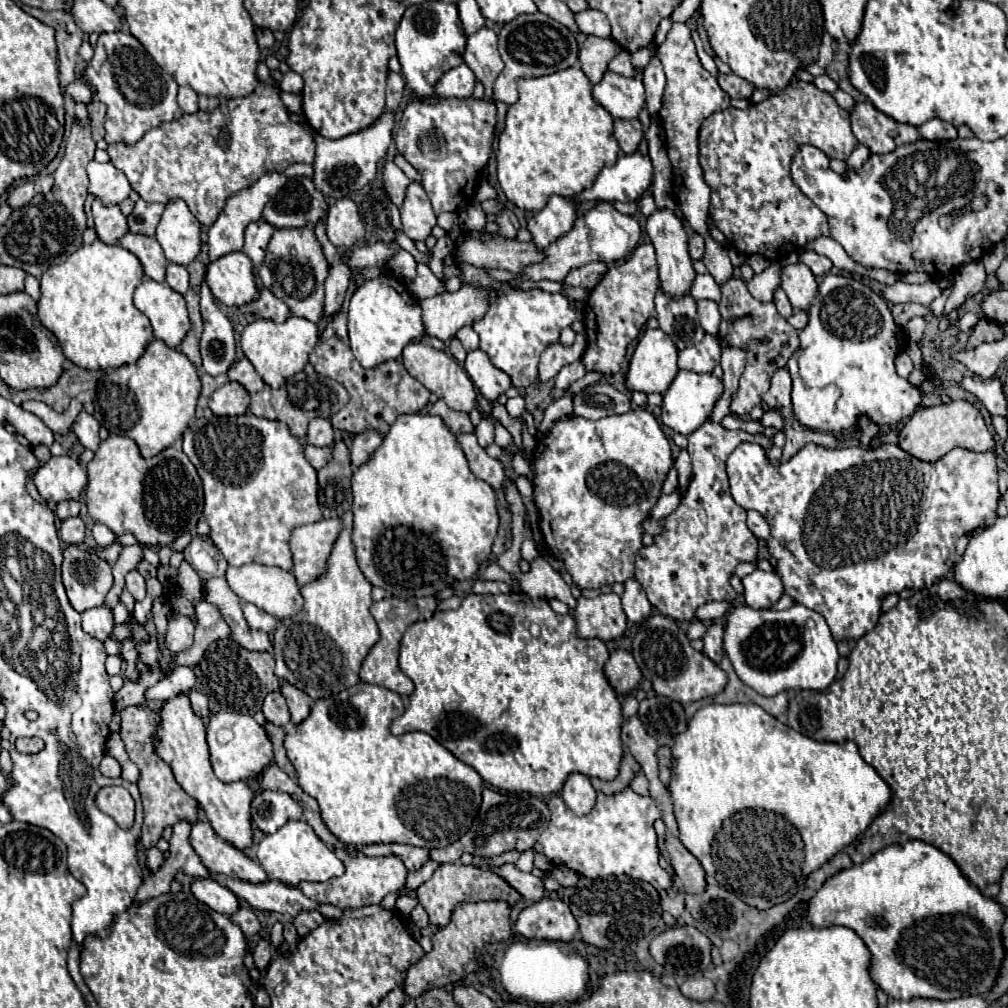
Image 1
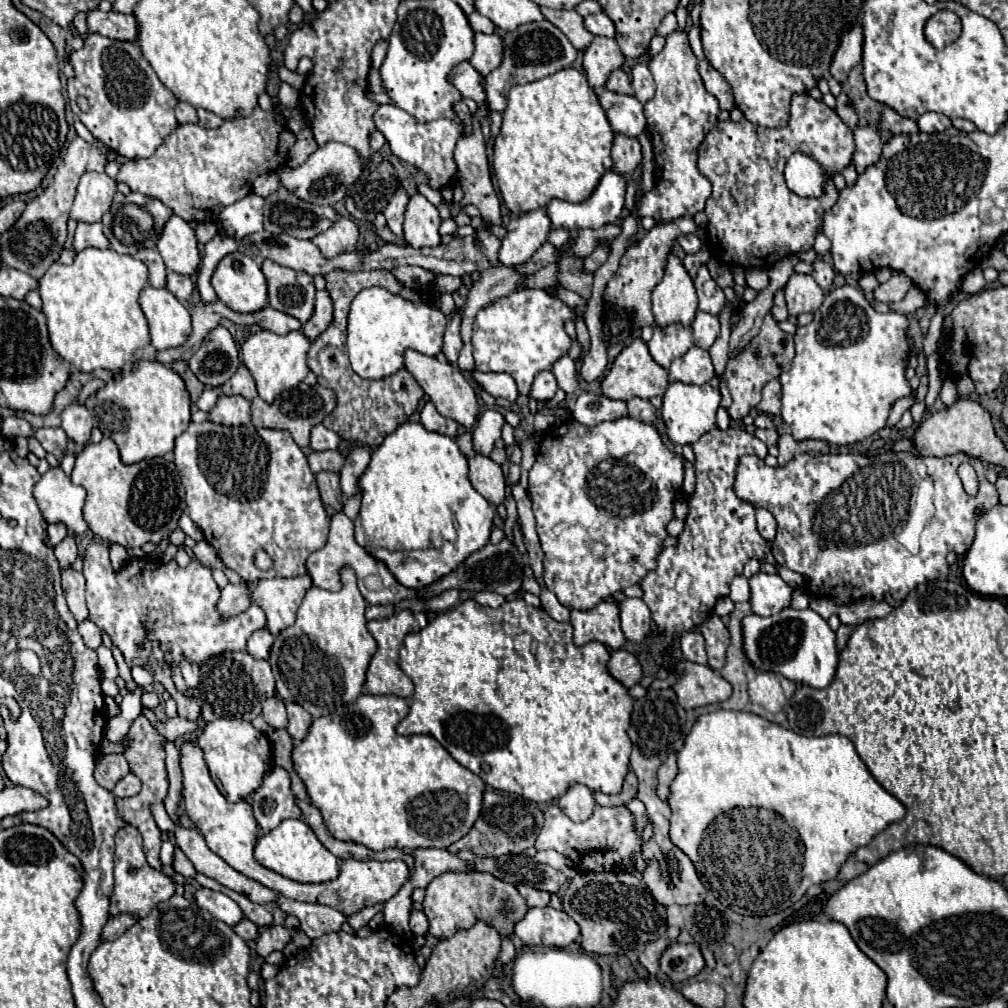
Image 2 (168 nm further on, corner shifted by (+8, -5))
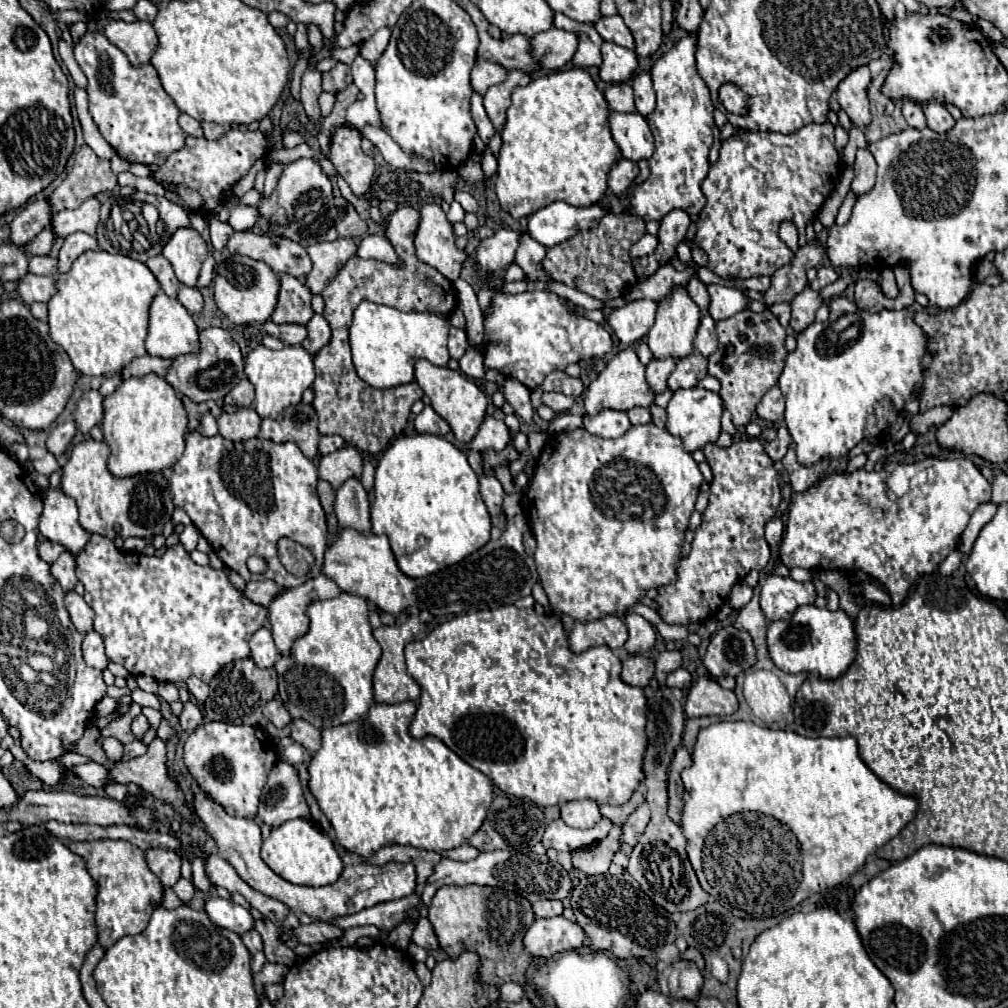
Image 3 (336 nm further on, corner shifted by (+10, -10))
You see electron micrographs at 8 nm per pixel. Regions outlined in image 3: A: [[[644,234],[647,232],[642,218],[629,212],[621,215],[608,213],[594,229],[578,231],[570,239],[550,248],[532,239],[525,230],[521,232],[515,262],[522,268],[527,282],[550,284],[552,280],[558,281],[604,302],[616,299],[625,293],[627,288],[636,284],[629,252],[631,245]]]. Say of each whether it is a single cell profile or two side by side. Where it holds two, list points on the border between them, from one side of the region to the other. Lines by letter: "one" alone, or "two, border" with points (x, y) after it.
A: two, border (547, 248), (542, 258), (541, 266), (553, 279)

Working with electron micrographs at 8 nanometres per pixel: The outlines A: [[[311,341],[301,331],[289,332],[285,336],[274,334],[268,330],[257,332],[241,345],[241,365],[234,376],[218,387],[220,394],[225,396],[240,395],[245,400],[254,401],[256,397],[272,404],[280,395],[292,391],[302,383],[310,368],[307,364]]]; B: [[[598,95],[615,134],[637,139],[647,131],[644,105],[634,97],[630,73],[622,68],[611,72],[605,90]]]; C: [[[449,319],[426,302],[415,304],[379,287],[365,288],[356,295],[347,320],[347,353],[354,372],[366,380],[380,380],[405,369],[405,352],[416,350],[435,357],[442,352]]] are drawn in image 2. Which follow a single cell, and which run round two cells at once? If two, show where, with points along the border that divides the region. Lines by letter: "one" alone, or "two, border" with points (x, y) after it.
A: two, border (242, 363), (253, 379), (258, 396)
B: two, border (605, 89), (619, 93), (633, 95)
C: one

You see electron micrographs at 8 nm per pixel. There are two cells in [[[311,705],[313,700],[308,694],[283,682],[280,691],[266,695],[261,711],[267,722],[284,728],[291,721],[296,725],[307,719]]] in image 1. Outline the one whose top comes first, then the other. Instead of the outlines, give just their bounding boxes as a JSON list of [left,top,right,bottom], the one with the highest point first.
[[281,682,313,725],[261,690,291,728]]

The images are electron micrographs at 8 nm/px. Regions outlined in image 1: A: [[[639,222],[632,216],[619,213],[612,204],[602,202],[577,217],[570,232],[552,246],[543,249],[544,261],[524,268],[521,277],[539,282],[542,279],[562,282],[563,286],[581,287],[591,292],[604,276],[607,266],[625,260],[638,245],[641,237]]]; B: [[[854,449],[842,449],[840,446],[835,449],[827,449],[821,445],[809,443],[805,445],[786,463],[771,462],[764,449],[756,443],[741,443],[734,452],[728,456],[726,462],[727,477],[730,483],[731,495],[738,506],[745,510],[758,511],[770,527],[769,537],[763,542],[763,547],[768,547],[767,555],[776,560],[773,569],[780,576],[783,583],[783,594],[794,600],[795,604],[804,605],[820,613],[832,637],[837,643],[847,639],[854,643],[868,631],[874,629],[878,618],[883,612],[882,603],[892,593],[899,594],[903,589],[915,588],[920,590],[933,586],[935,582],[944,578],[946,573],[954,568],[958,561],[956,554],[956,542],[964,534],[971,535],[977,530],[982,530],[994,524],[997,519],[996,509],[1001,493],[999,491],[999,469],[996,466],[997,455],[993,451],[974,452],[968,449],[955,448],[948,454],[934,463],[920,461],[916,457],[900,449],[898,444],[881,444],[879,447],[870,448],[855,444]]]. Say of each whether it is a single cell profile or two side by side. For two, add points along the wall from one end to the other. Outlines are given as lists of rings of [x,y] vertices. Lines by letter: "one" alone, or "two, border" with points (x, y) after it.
A: two, border (607, 265), (595, 260), (586, 262), (574, 268), (563, 279), (562, 283)
B: one

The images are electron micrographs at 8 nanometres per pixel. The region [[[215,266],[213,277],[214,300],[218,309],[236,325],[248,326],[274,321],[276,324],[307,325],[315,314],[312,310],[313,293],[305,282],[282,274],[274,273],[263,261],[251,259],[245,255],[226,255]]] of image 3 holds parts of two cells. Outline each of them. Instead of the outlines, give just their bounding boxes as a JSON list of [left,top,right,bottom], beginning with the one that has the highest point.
[[213,255,279,325],[271,274,315,326]]

